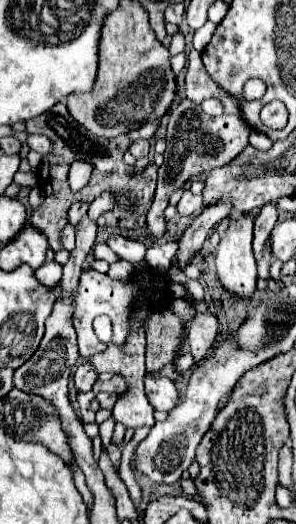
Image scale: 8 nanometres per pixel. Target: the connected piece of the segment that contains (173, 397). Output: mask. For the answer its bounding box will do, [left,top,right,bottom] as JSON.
[145,374,179,412]

